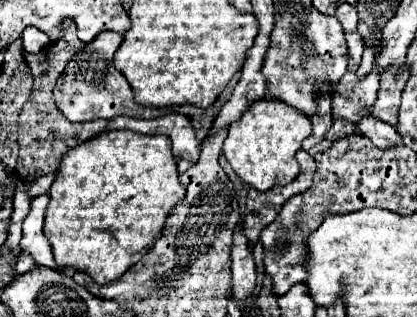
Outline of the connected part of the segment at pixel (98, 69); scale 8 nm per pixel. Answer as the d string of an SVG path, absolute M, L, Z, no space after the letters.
M107 30L105 34L97 34L93 42L85 44L81 54L75 54L61 78L57 80L55 104L71 122L89 122L95 118L113 118L113 116L131 116L131 118L157 118L165 114L163 108L145 108L133 100L133 92L125 76L113 66L113 54L121 46L123 34Z

